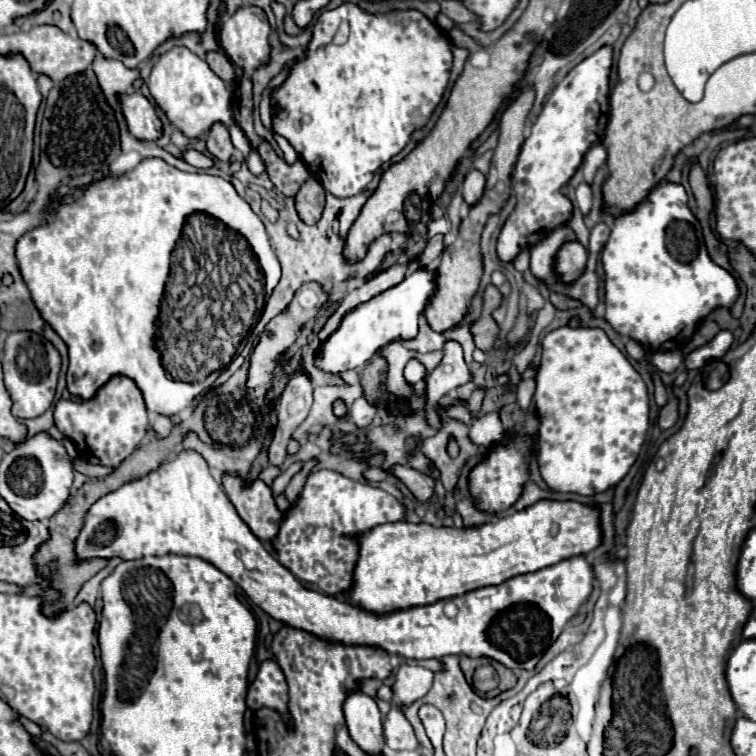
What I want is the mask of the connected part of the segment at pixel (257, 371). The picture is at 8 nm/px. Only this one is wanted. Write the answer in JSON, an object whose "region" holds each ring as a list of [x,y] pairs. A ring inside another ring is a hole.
{"region":[[[306,283],[306,285],[302,285],[302,287],[296,291],[294,301],[290,303],[290,307],[288,307],[282,315],[274,317],[274,319],[266,325],[266,331],[262,333],[260,343],[256,345],[256,349],[254,349],[252,357],[250,357],[250,375],[248,375],[248,389],[250,389],[250,395],[248,395],[248,397],[250,397],[250,399],[252,399],[252,397],[262,397],[262,395],[266,393],[266,385],[268,385],[268,381],[270,381],[274,369],[278,367],[278,359],[280,359],[282,351],[288,349],[288,347],[298,339],[302,325],[304,325],[312,315],[316,315],[316,309],[318,309],[324,301],[326,301],[326,295],[322,293],[322,289],[320,289],[316,283]]]}

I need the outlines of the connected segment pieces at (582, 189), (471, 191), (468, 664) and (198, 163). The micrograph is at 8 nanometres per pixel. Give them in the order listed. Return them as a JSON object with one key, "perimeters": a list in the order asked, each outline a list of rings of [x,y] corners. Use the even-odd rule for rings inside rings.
{"perimeters":[[[[582,183],[576,187],[576,197],[578,197],[578,207],[582,209],[582,213],[586,215],[588,209],[590,209],[590,203],[592,203],[592,191],[590,191],[590,185],[588,183]]],[[[478,169],[468,171],[468,175],[462,183],[462,193],[464,193],[464,199],[468,205],[474,205],[480,199],[480,195],[484,191],[484,183],[486,183],[486,177]]],[[[460,655],[460,667],[462,667],[462,671],[464,671],[464,675],[466,675],[466,679],[468,679],[469,685],[472,686],[473,683],[473,675],[476,667],[480,665],[480,659],[472,659],[472,657],[466,657],[466,655]]],[[[184,151],[184,157],[182,157],[186,163],[194,165],[194,167],[202,167],[202,169],[208,169],[214,165],[214,161],[210,157],[206,157],[204,153],[198,153],[198,151]]]]}

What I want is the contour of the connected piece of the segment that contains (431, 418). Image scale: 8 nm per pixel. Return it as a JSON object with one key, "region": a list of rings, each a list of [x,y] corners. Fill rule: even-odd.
{"region":[[[446,341],[444,349],[442,349],[444,357],[440,361],[440,365],[432,371],[432,375],[428,377],[428,401],[424,405],[424,417],[426,423],[432,429],[440,429],[442,421],[440,421],[440,399],[456,389],[458,385],[464,385],[472,379],[468,365],[464,363],[464,355],[462,355],[462,347],[456,341]]]}

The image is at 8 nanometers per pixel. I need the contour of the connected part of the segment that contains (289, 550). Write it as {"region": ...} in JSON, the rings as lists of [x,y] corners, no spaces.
{"region":[[[312,471],[306,485],[284,513],[278,535],[270,541],[276,559],[292,571],[302,583],[320,589],[332,597],[344,597],[354,583],[354,565],[358,563],[358,537],[382,523],[406,519],[406,507],[390,493],[358,483],[336,471]]]}

